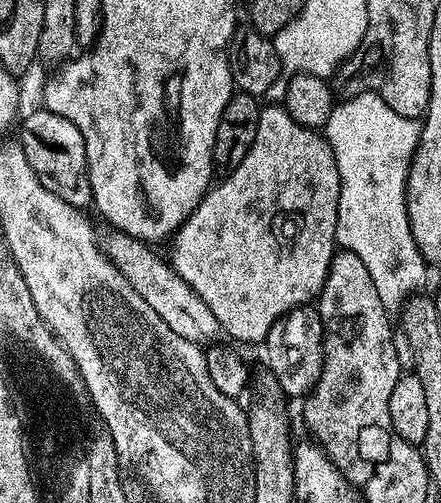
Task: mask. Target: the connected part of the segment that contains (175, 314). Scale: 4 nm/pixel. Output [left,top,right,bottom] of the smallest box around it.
[101,229,221,345]

